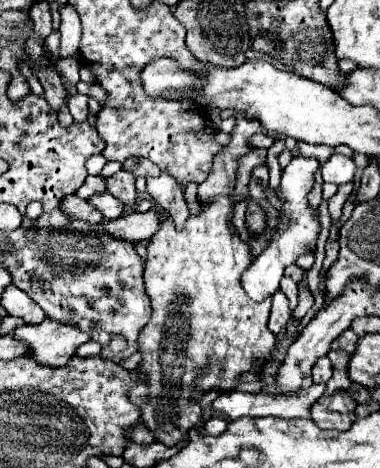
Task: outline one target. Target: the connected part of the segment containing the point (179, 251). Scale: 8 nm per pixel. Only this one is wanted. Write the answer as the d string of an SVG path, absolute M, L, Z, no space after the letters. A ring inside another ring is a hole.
M224 110L220 114L221 119L231 116L236 117L236 125L231 132L231 141L216 155L212 171L208 173L206 181L198 187L198 201L200 201L200 215L190 215L184 229L178 231L172 223L172 219L164 217L156 235L148 243L148 257L146 257L146 271L144 271L144 283L146 293L152 301L152 317L148 325L140 333L140 351L144 353L144 359L140 367L148 375L146 385L134 387L132 403L136 403L142 409L144 425L154 433L156 441L174 445L180 439L186 437L186 433L192 427L200 427L204 423L202 409L198 405L200 397L210 389L224 389L230 391L238 385L238 377L252 369L252 365L258 361L270 361L272 349L276 345L274 333L268 329L268 317L270 317L270 299L264 299L260 303L248 299L248 295L242 291L240 277L242 273L252 265L252 253L250 245L240 239L238 231L232 227L232 191L236 183L236 171L240 157L244 157L254 147L250 145L250 137L260 129L260 123L256 120L247 120L244 115L234 110ZM208 365L210 371L204 379L198 377L198 369Z

